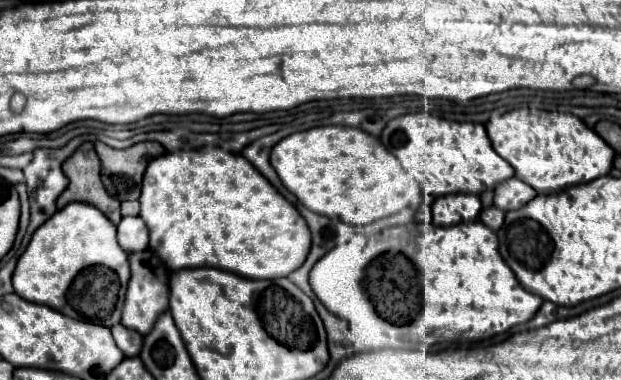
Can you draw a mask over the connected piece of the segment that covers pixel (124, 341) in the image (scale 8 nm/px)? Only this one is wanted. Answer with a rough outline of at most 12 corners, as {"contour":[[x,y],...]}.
{"contour":[[123,325],[111,329],[125,357],[139,355],[143,337]]}

